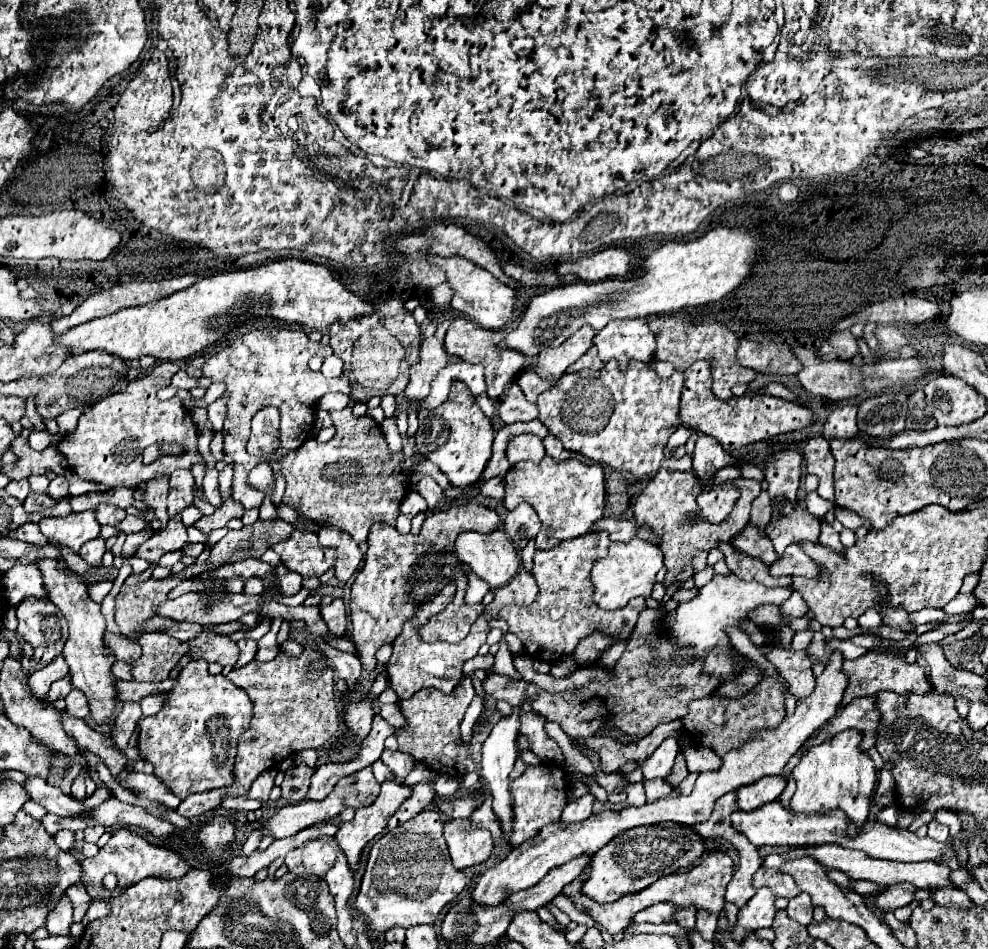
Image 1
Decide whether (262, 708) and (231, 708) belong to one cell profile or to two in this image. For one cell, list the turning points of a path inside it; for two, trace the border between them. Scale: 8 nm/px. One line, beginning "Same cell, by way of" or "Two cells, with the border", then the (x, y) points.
Two cells, with the border (234, 763), (235, 756), (237, 755), (238, 739), (249, 728), (253, 703), (244, 688), (239, 688), (239, 686), (233, 684), (227, 678)

